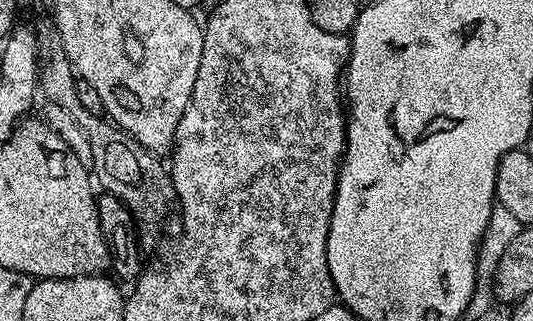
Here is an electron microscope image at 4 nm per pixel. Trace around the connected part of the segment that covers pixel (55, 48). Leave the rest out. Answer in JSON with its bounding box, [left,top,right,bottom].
[34,28,168,247]

